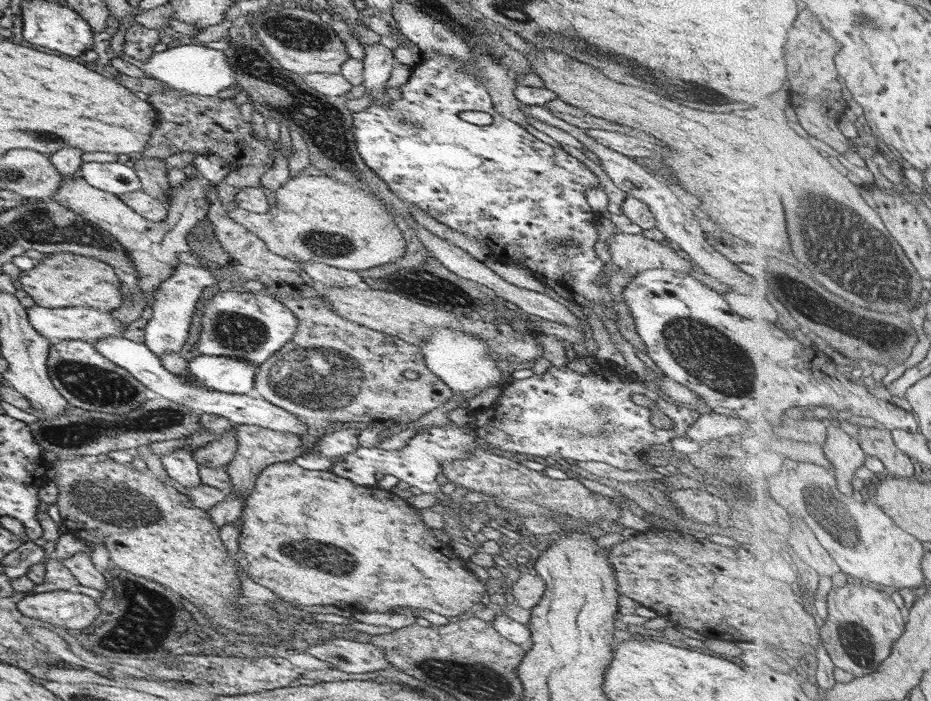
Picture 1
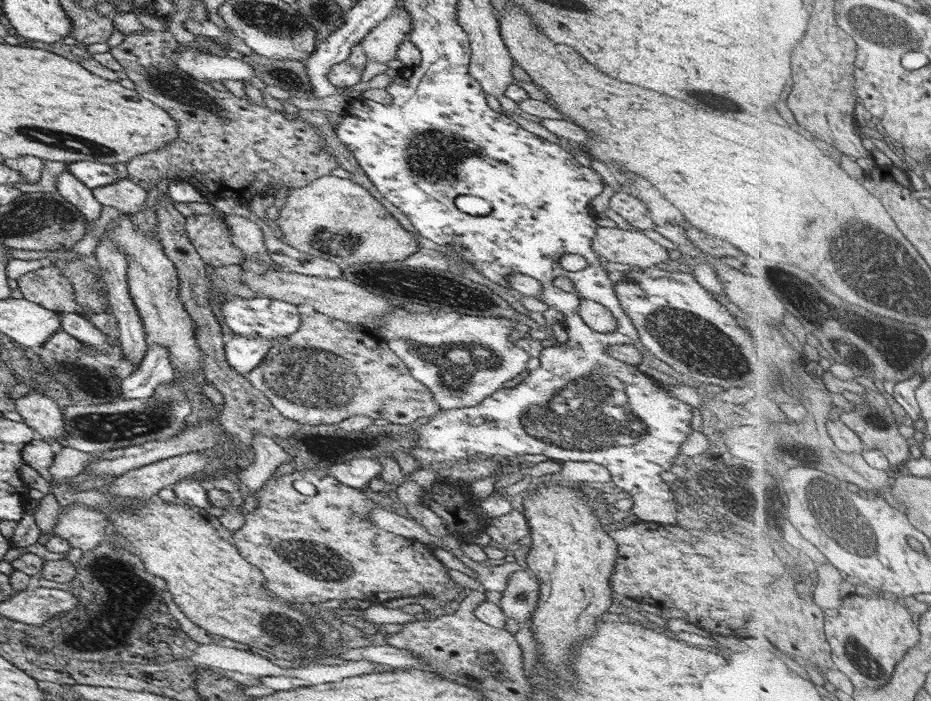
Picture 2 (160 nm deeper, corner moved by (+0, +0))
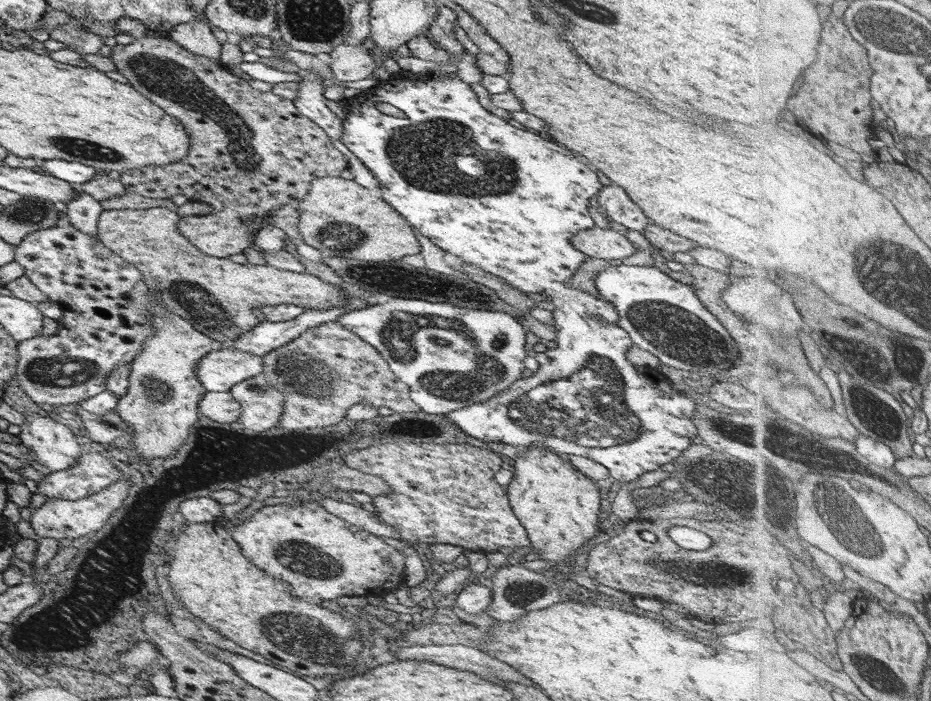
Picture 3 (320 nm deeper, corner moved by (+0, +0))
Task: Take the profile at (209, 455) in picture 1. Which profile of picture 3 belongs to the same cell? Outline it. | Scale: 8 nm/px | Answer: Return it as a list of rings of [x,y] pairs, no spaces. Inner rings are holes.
[[[117,480],[80,500],[48,499],[39,508],[31,510],[31,518],[29,518],[31,528],[38,537],[53,538],[57,542],[64,538],[73,540],[86,535],[90,536],[93,532],[97,532],[107,518],[121,506],[129,485],[127,481]]]

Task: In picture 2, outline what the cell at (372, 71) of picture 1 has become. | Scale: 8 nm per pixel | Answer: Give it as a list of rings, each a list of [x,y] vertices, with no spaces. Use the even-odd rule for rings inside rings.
[[[392,10],[383,22],[377,24],[377,28],[361,40],[361,50],[366,59],[386,65],[395,59],[401,39],[408,39],[413,33],[413,23],[405,20],[405,14]]]

